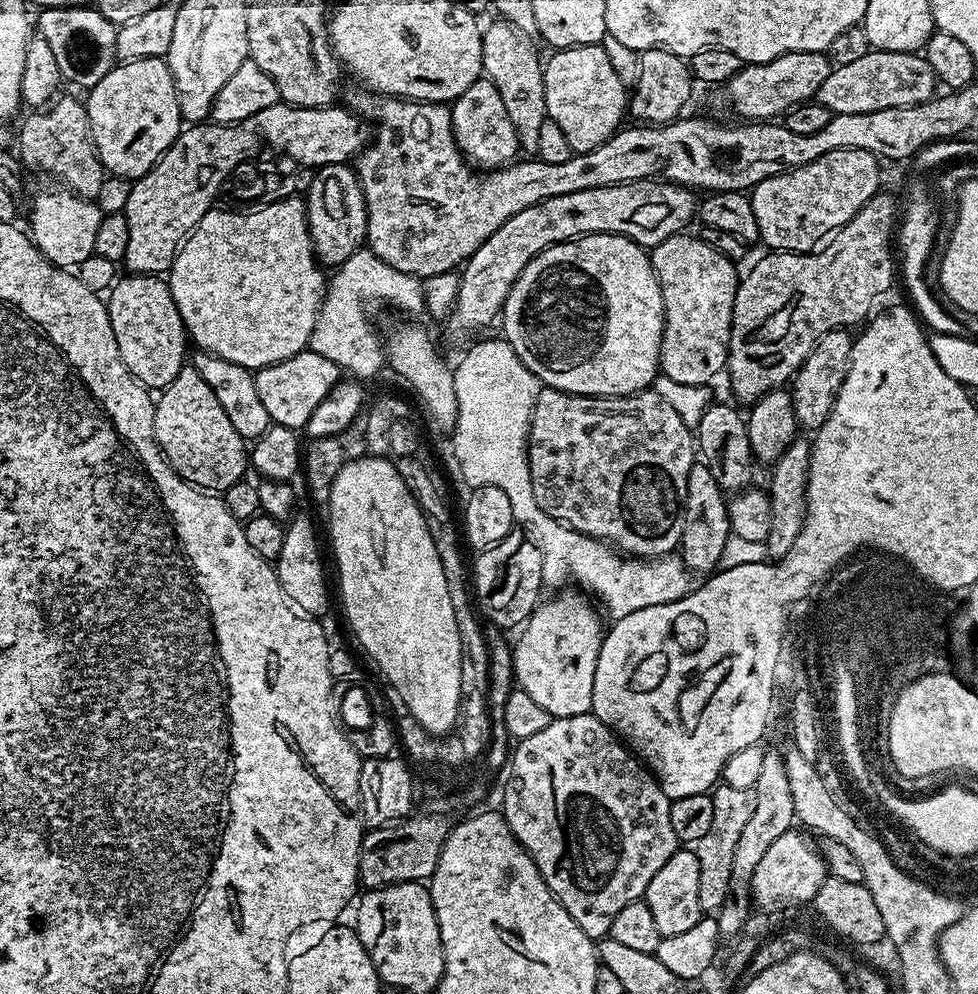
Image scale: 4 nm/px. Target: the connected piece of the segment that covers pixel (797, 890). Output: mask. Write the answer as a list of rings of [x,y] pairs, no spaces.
[[[789,830],[766,850],[762,862],[758,862],[758,870],[752,875],[750,896],[768,912],[776,912],[779,908],[788,908],[791,904],[808,904],[815,901],[819,888],[826,879],[824,857],[819,851],[812,849],[812,844],[796,830]]]

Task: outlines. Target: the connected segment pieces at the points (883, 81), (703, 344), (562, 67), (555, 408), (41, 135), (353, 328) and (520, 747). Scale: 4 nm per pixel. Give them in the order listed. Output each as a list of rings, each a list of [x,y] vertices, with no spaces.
[[[870,50],[864,57],[857,58],[854,62],[835,65],[830,74],[830,78],[826,78],[826,82],[822,82],[822,86],[816,92],[814,100],[815,103],[826,106],[826,110],[830,110],[833,114],[870,114],[874,110],[890,110],[891,108],[901,108],[902,106],[918,106],[919,104],[926,104],[937,95],[937,92],[938,81],[934,74],[934,70],[930,70],[930,62],[926,62],[926,58],[920,52],[878,52]]]
[[[688,235],[666,238],[650,252],[664,303],[660,372],[687,386],[711,385],[712,379],[725,371],[728,362],[738,271],[726,253]]]
[[[603,43],[561,48],[551,55],[549,60],[547,57],[543,61],[548,119],[558,122],[573,153],[589,152],[608,143],[625,123],[624,112],[626,116],[630,96],[622,78],[614,74],[614,66],[610,66],[610,58],[606,58]]]
[[[541,387],[528,427],[528,465],[534,502],[550,518],[583,536],[593,536],[628,558],[657,558],[675,553],[683,538],[687,479],[698,460],[693,429],[653,390],[633,396],[579,396]]]
[[[60,94],[52,103],[29,111],[24,125],[18,128],[18,156],[25,169],[37,168],[40,172],[53,172],[67,187],[84,200],[95,201],[102,182],[106,179],[104,163],[96,152],[88,121],[88,109],[72,96]]]
[[[360,247],[335,269],[327,283],[323,306],[311,332],[309,351],[330,359],[351,377],[368,382],[382,366],[385,367],[386,350],[366,310],[392,300],[393,306],[404,312],[421,313],[425,309],[422,285],[419,277],[394,270],[389,263],[378,258],[371,248]]]
[[[591,712],[578,714],[577,716],[558,716],[552,719],[550,726],[531,738],[519,741],[511,749],[507,765],[503,769],[504,776],[504,808],[502,815],[510,826],[510,830],[516,835],[516,840],[534,858],[546,886],[556,896],[556,900],[578,922],[578,926],[593,942],[608,936],[610,926],[614,922],[614,914],[622,910],[630,902],[643,897],[646,886],[650,886],[650,878],[666,866],[666,862],[678,850],[678,841],[674,830],[670,826],[670,806],[672,801],[666,798],[666,794],[660,789],[660,784],[651,771],[625,745],[619,736],[608,728],[597,716]]]

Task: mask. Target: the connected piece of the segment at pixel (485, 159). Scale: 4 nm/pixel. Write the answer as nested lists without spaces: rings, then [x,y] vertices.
[[[481,76],[471,83],[462,95],[452,102],[451,110],[456,144],[475,165],[484,168],[505,167],[519,155],[520,143],[507,116],[506,106],[487,77]]]

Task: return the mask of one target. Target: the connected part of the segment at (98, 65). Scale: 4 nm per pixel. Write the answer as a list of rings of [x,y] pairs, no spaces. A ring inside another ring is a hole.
[[[81,6],[78,8],[45,8],[39,13],[38,34],[50,42],[50,50],[54,50],[54,58],[58,58],[58,70],[65,81],[77,84],[81,90],[87,90],[98,86],[106,74],[115,68],[118,61],[116,59],[116,29],[117,25],[102,15],[94,6]]]

